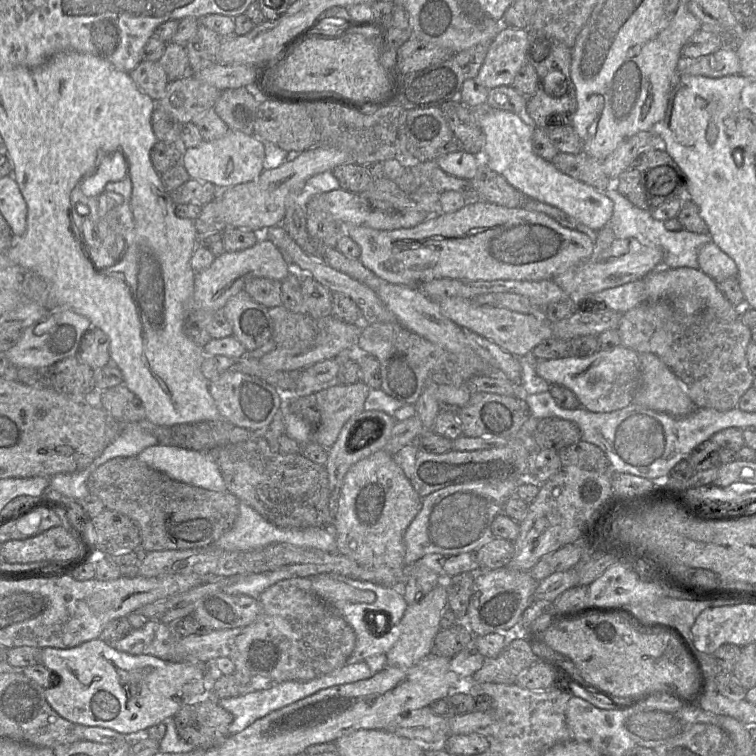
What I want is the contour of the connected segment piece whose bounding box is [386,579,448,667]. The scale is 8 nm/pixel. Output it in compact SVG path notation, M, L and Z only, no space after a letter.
M445 580L433 588L419 602L408 605L399 623L400 636L395 645L386 653L387 666L411 667L431 653L434 638L440 631L440 618L447 606Z

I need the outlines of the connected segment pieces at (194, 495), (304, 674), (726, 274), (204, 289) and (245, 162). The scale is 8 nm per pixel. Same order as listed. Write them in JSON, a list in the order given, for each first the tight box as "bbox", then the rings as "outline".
[{"bbox":[87,456,239,552],"outline":[[[136,456],[117,457],[100,465],[90,474],[87,487],[90,495],[98,497],[107,509],[120,512],[137,523],[142,552],[213,545],[234,525],[239,514],[239,500],[227,491],[211,491],[173,480],[139,461]]]},{"bbox":[179,578,355,682],"outline":[[[310,578],[280,580],[265,589],[258,601],[260,614],[252,623],[179,637],[180,644],[198,663],[240,653],[251,678],[260,676],[273,682],[309,681],[347,664],[355,647],[355,632],[333,607],[313,593]]]},{"bbox":[698,241,737,283],"outline":[[[712,241],[698,251],[699,269],[716,283],[726,278],[737,277],[735,262]]]},{"bbox":[189,237,292,315],"outline":[[[261,237],[255,245],[241,251],[225,251],[216,256],[208,268],[195,273],[194,291],[189,301],[189,315],[196,310],[221,312],[229,298],[243,290],[249,279],[261,277],[282,281],[291,271],[292,267],[283,253],[267,238]]]},{"bbox":[180,130,265,190],"outline":[[[229,130],[226,135],[212,141],[202,141],[198,146],[185,148],[180,160],[190,178],[210,182],[219,190],[250,182],[265,169],[265,146],[256,136]]]}]

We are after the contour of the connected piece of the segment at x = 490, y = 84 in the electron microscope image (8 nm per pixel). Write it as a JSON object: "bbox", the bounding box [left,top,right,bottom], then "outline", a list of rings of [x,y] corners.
{"bbox":[474,27,528,90],"outline":[[[505,27],[489,44],[488,53],[474,78],[489,90],[511,86],[515,75],[527,63],[528,29]]]}

